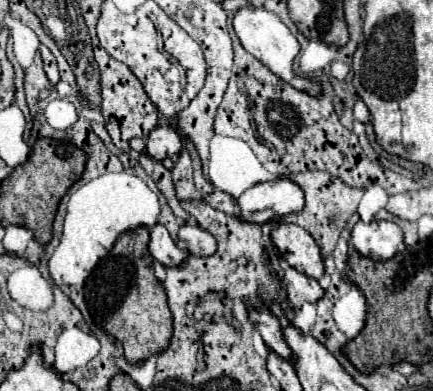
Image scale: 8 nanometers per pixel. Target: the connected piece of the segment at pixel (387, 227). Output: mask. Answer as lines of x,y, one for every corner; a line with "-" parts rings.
373,220
369,224
357,222
351,232
351,244
359,254
373,258
375,262
389,260
397,254
403,242
403,230
389,220

